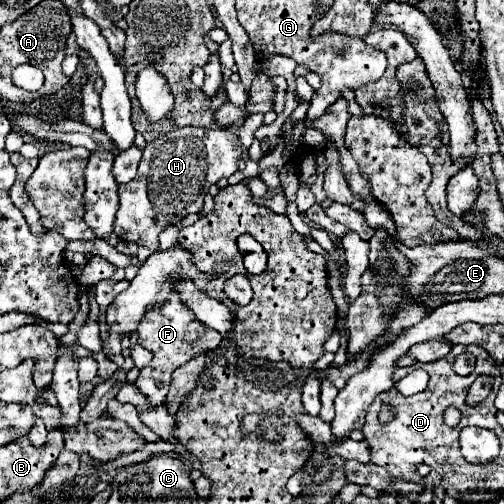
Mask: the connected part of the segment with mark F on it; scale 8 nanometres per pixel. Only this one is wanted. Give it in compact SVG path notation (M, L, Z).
M172 292L170 298L160 308L154 308L144 314L142 322L138 324L138 334L140 334L140 340L138 340L140 346L148 348L154 354L152 362L148 366L140 368L140 376L134 382L138 386L138 390L150 400L150 406L164 404L164 398L170 388L170 376L176 368L180 368L182 364L186 364L190 358L194 358L200 352L218 348L222 342L222 334L200 324L194 318L192 310L178 298L176 292Z

